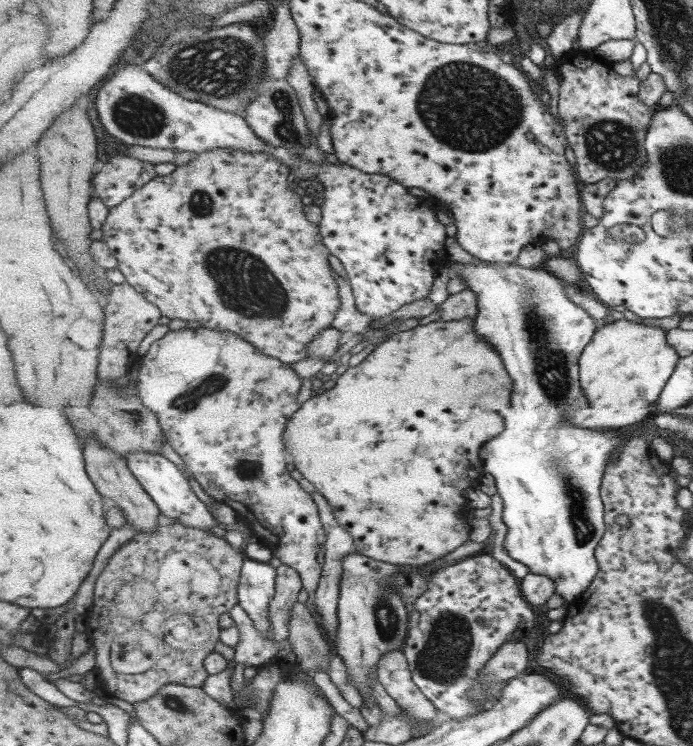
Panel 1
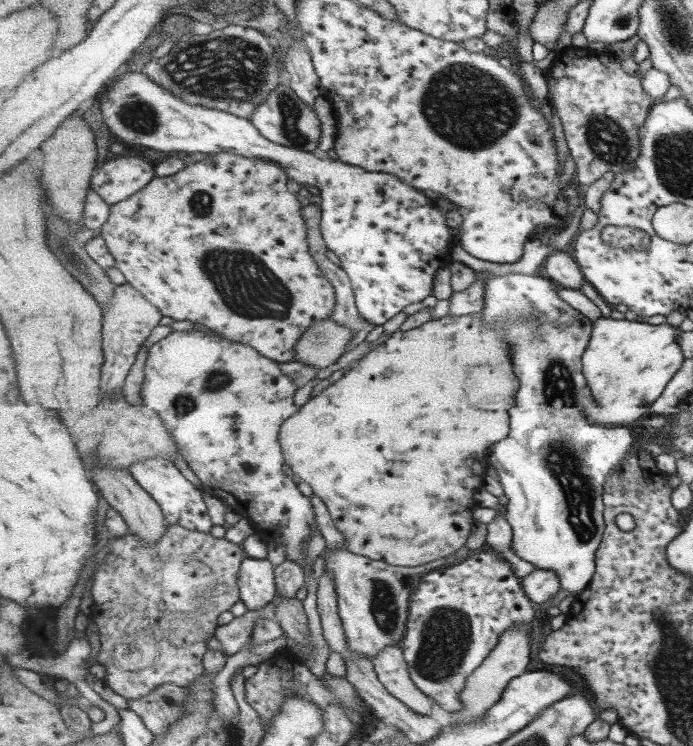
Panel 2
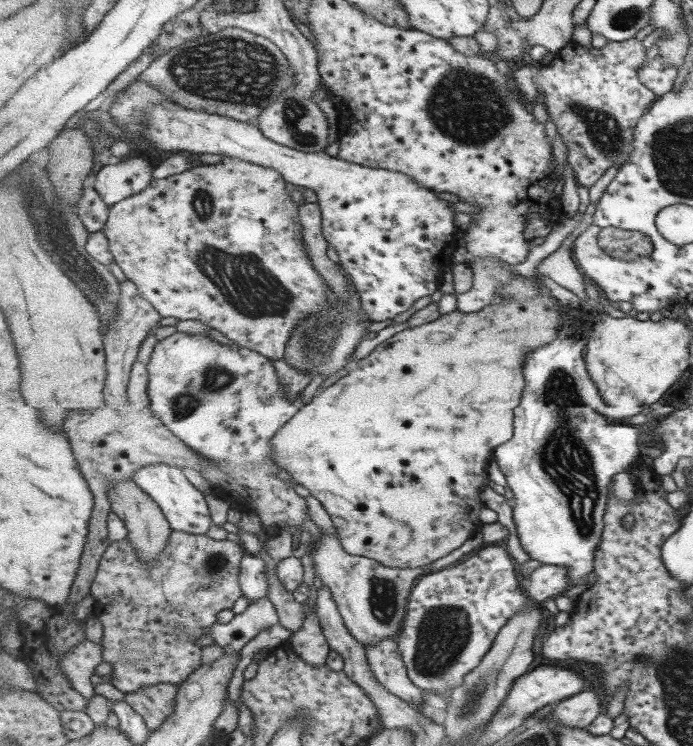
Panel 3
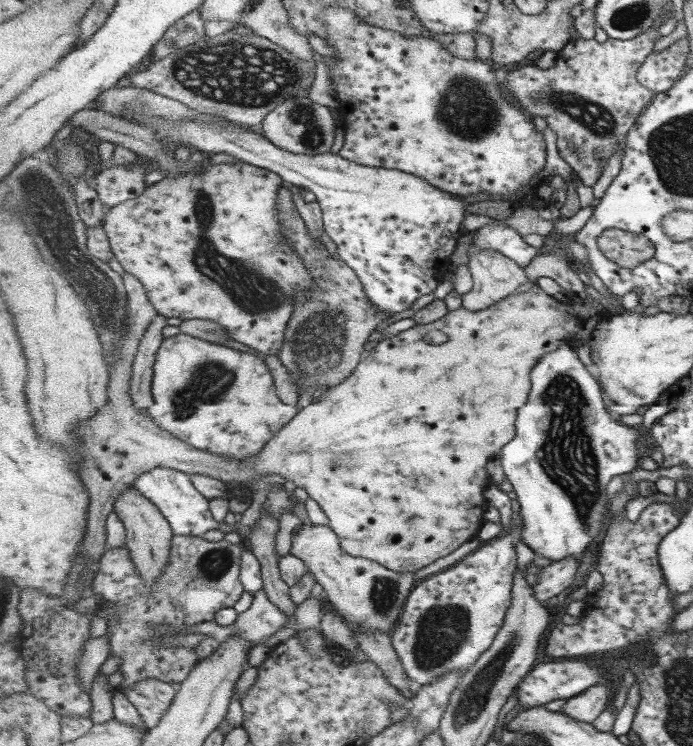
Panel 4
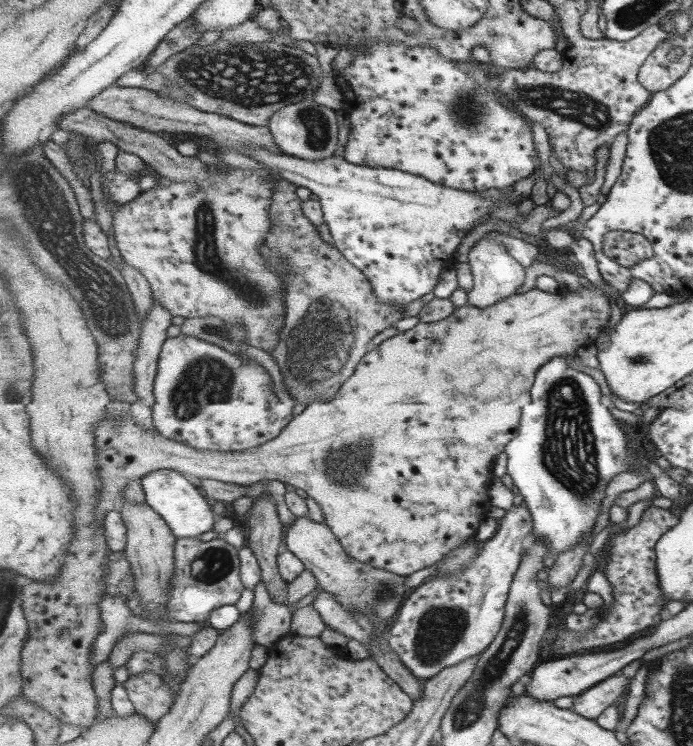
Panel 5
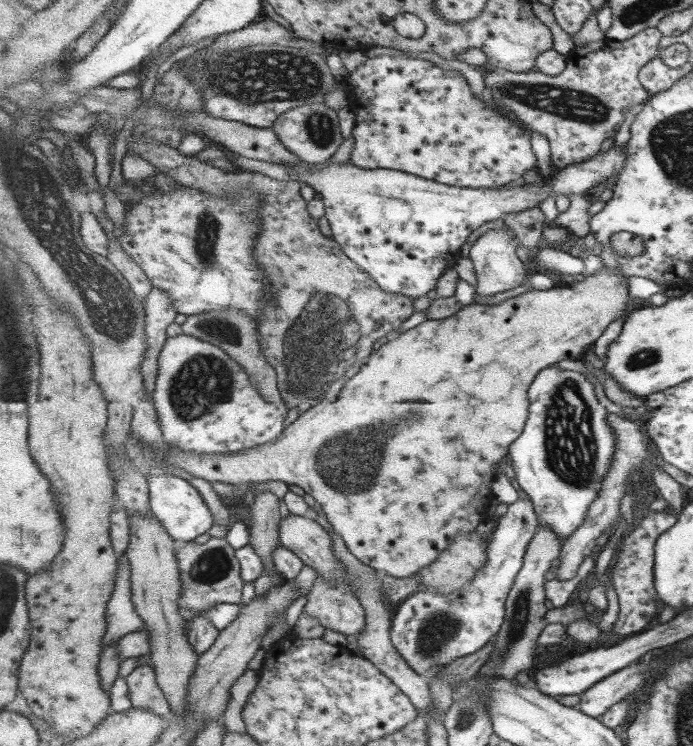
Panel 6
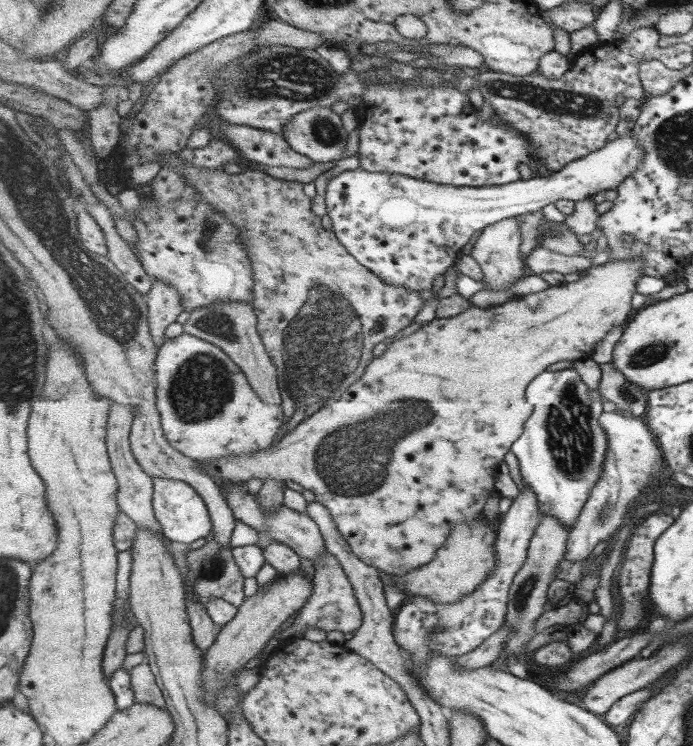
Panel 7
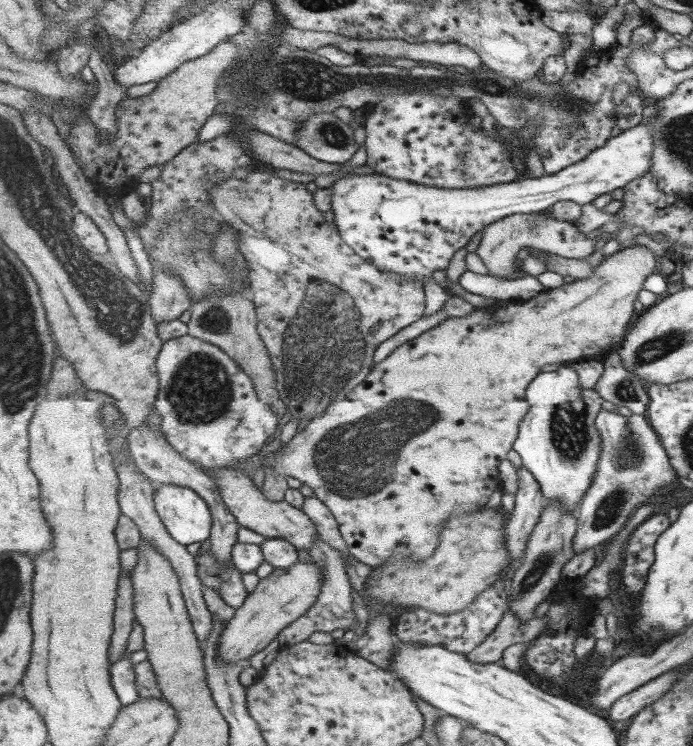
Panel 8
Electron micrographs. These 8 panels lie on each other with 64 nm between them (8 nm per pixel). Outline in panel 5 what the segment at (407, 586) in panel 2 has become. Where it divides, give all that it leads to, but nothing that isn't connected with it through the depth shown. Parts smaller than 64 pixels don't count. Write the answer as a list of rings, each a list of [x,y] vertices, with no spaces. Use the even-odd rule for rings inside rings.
[[[299,517],[286,530],[284,540],[287,550],[305,563],[306,568],[316,577],[317,584],[323,590],[335,594],[343,606],[369,618],[377,616],[389,624],[400,614],[400,608],[407,597],[408,576],[353,558],[344,549],[332,527],[326,523],[315,522],[311,517]]]

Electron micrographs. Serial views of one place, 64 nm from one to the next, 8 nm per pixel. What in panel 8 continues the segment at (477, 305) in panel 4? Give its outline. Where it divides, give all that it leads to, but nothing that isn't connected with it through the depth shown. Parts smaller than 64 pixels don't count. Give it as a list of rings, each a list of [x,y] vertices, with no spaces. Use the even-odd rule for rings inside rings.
[[[523,213],[502,218],[486,226],[480,247],[476,251],[488,264],[491,275],[507,279],[516,278],[521,273],[519,258],[527,249],[539,249],[565,258],[585,259],[597,251],[595,244],[596,236],[586,235],[569,221],[557,220],[546,213]]]

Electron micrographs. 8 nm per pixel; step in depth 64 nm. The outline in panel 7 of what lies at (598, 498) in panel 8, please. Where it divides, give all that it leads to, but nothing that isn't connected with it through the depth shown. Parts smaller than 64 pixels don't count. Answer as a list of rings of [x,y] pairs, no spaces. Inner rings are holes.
[[[603,411],[599,416],[599,424],[607,430],[610,445],[605,460],[604,476],[592,490],[591,498],[584,506],[568,540],[568,556],[571,562],[585,560],[597,544],[610,540],[613,534],[628,521],[631,514],[629,506],[635,502],[643,490],[647,490],[655,478],[670,478],[664,452],[652,433],[648,424],[636,416],[627,417],[615,411]]]

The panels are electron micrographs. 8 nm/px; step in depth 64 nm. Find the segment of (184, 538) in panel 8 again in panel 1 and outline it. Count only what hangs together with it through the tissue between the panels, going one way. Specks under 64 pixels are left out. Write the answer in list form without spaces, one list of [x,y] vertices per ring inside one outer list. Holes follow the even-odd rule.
[[[133,452],[128,456],[128,464],[135,478],[160,506],[163,516],[201,530],[211,530],[212,526],[217,525],[213,514],[209,512],[205,502],[201,502],[199,496],[193,492],[191,482],[183,476],[177,464],[167,460],[160,452]]]

